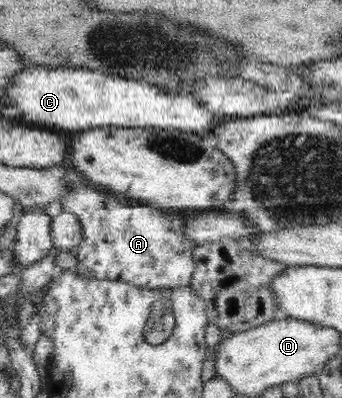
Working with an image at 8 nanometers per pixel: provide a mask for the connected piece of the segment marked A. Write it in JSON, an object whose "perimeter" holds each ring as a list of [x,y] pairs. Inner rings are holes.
{"perimeter":[[[76,171],[70,172],[74,179],[74,188],[66,199],[62,200],[62,210],[74,212],[84,227],[84,242],[74,248],[80,264],[76,272],[84,278],[110,279],[126,281],[139,287],[151,289],[176,288],[176,286],[191,286],[194,274],[194,248],[201,244],[186,235],[186,219],[188,211],[179,208],[154,208],[142,206],[140,203],[130,203],[116,194],[90,189],[81,182],[82,175]]]}

